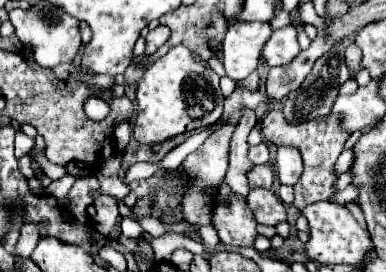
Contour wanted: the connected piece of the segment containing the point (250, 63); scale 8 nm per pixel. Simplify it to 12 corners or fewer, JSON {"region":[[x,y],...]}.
{"region":[[237,21],[223,41],[233,81],[257,69],[271,25]]}

